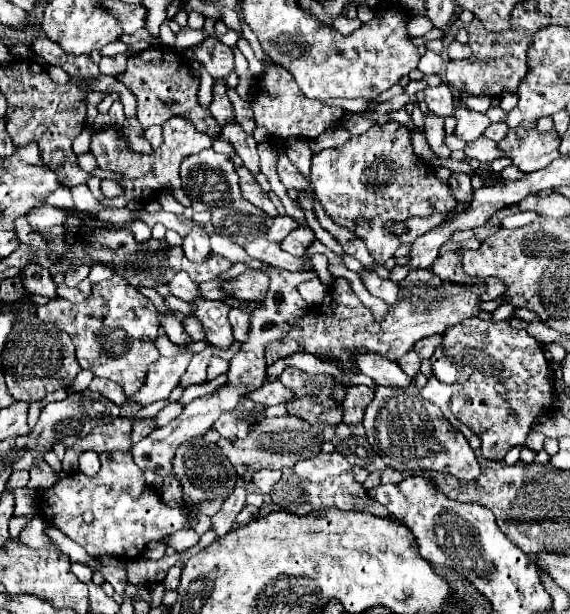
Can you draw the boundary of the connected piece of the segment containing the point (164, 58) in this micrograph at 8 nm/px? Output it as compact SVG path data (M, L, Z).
M159 44L159 46L149 46L143 52L131 54L127 60L127 70L119 74L119 82L123 82L135 96L137 96L137 120L141 122L143 128L163 124L171 116L181 116L189 118L201 132L207 132L211 138L217 138L221 134L221 126L211 118L211 112L203 108L197 100L197 90L199 90L199 78L191 74L189 60L175 48Z

